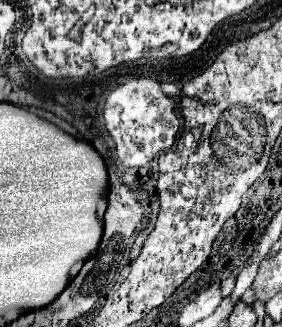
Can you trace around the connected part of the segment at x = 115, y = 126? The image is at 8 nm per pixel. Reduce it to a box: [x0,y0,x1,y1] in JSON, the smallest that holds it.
[104,78,180,166]

